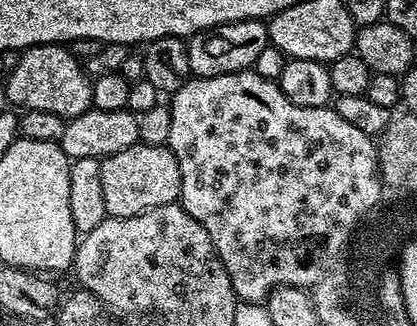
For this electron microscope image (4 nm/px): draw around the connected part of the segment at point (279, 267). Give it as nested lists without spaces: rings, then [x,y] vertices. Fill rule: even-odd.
[[[240,70],[234,74],[211,76],[210,78],[190,77],[171,96],[168,103],[171,114],[171,128],[168,148],[177,158],[179,176],[181,177],[180,206],[185,209],[203,228],[207,228],[207,236],[211,236],[211,244],[215,244],[221,263],[225,266],[227,276],[233,285],[233,292],[245,304],[261,304],[269,294],[279,286],[297,286],[312,288],[326,276],[328,267],[354,241],[358,233],[357,225],[364,214],[369,214],[381,202],[383,183],[377,168],[377,147],[370,135],[359,132],[359,128],[347,124],[343,116],[339,116],[329,106],[319,108],[303,108],[299,104],[291,104],[287,96],[283,96],[281,87],[271,78],[259,76],[256,70]]]

